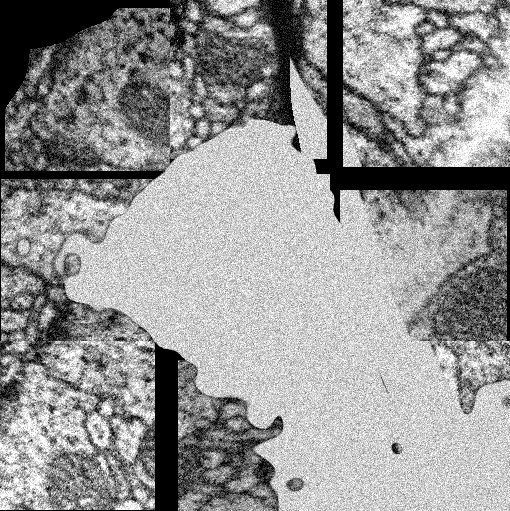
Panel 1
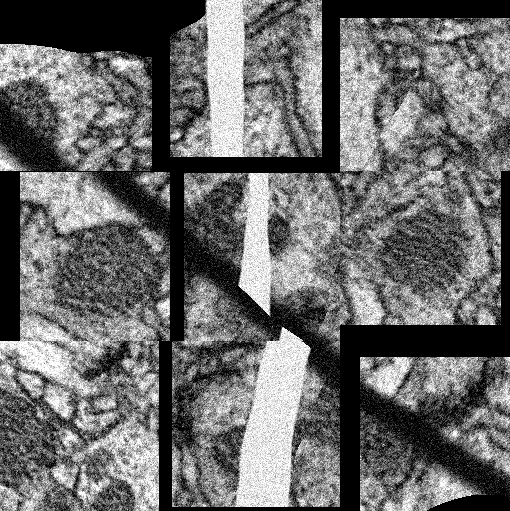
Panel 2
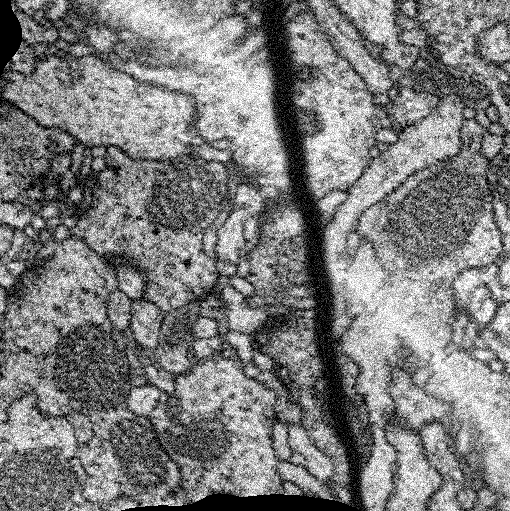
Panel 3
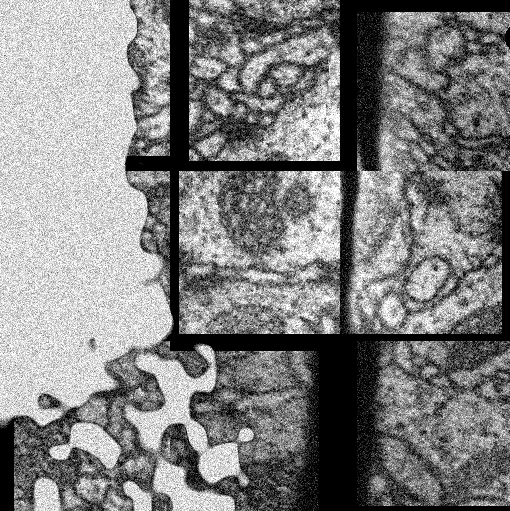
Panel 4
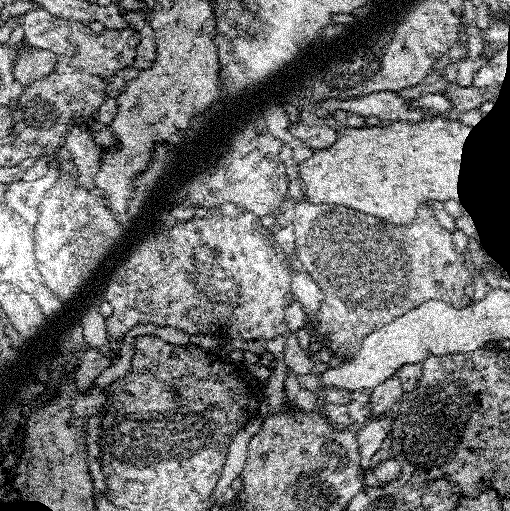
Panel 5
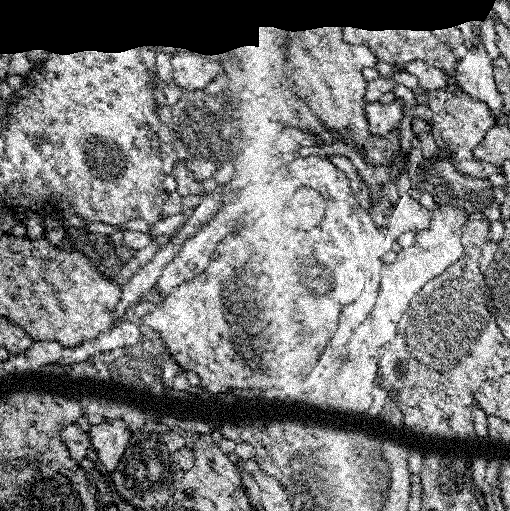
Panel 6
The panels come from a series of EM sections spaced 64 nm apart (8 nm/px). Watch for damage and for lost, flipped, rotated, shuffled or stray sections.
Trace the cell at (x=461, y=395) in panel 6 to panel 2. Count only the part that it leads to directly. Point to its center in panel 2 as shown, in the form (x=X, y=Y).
(x=430, y=257)

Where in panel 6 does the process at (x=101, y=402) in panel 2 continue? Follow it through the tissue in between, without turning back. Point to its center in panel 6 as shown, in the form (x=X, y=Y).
(x=174, y=442)

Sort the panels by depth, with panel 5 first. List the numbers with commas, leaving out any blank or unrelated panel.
5, 2, 4, 3, 1, 6

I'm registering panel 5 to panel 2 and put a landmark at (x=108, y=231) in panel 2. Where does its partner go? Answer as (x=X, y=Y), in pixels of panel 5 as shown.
(x=349, y=211)

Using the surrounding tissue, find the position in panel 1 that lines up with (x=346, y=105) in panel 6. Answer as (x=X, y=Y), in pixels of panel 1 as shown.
(x=388, y=70)

